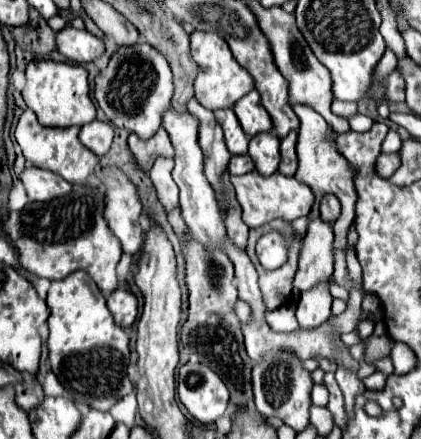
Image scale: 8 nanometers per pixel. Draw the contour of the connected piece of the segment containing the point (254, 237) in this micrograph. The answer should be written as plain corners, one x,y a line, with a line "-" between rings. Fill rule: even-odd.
280,219
270,221
264,227
250,229
250,239
248,239
246,253
252,259
258,275
260,275
260,291
262,291
266,309
278,309
278,307
282,307
292,297
292,281
294,281
294,273
298,269
298,255
300,255
300,245
302,245
302,239
304,239
304,235
298,235
298,233
292,237
292,231
294,231
294,227
290,223
286,223
286,221
280,221
-
270,229
284,231
288,235
288,239
290,239
288,261
282,267
274,269
274,271
264,269
260,265
256,253
254,253
254,247
256,247
256,241
260,239
260,235
264,235

